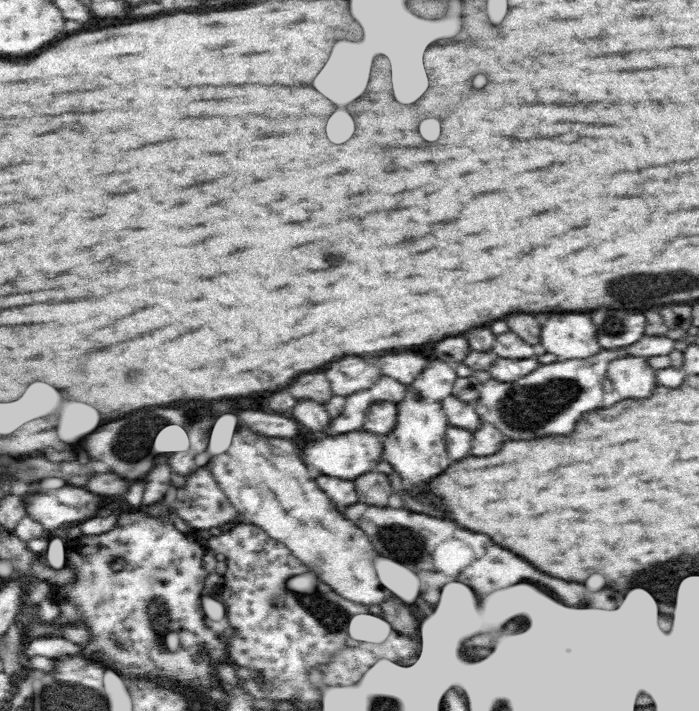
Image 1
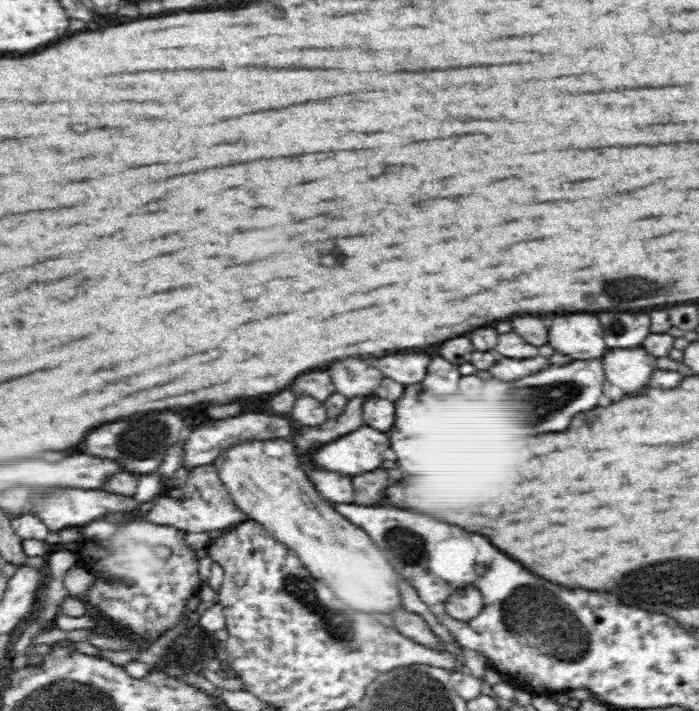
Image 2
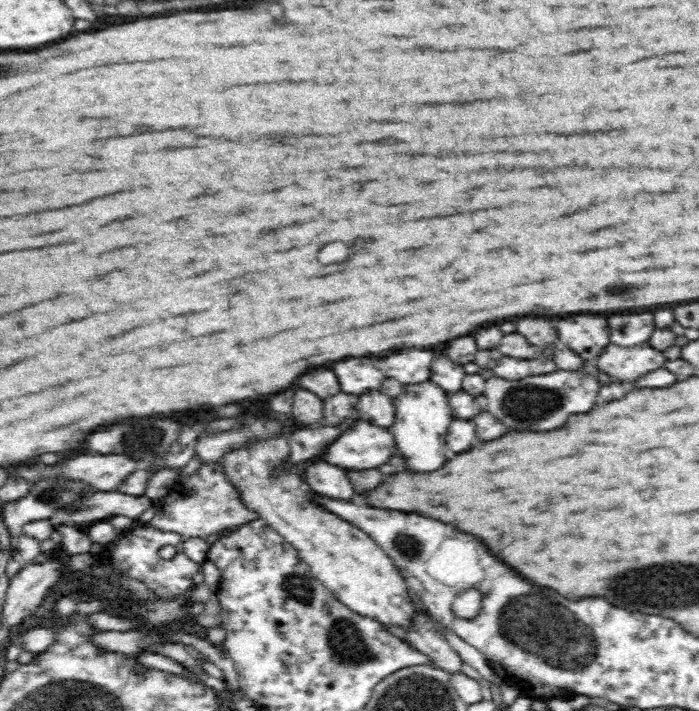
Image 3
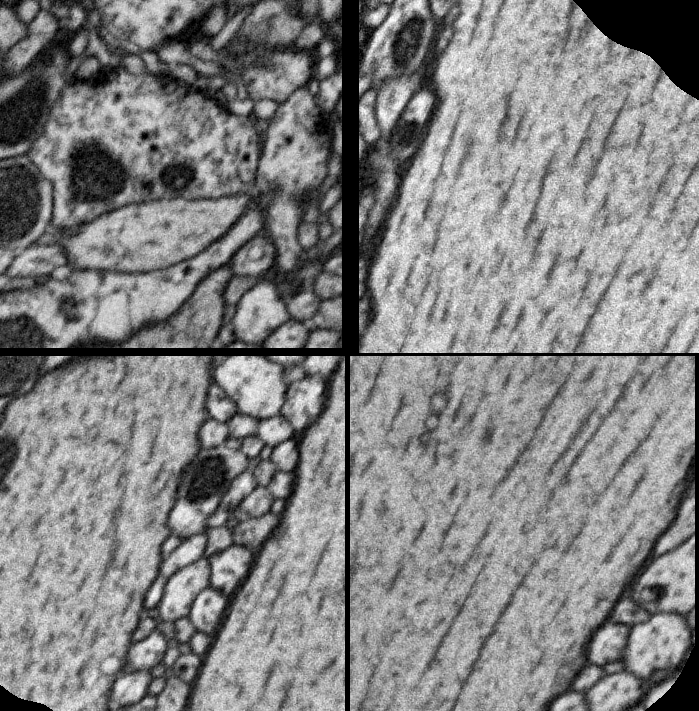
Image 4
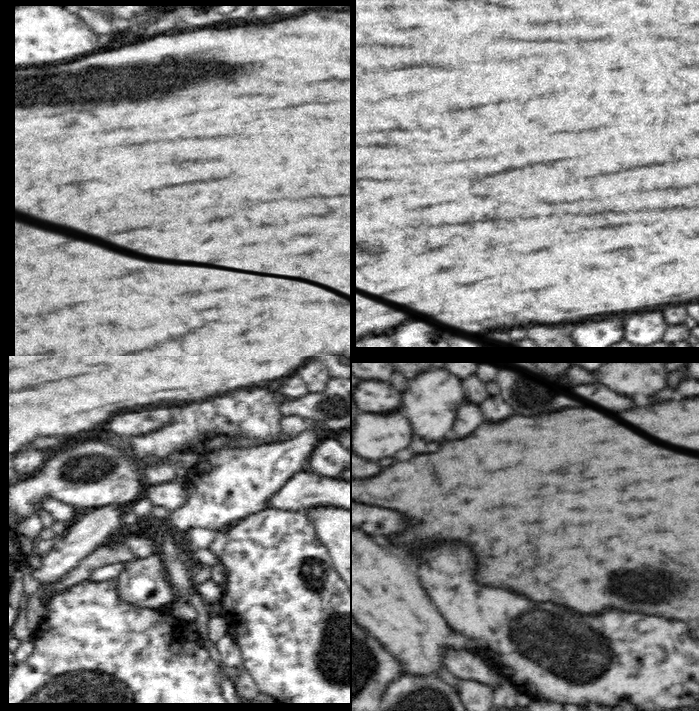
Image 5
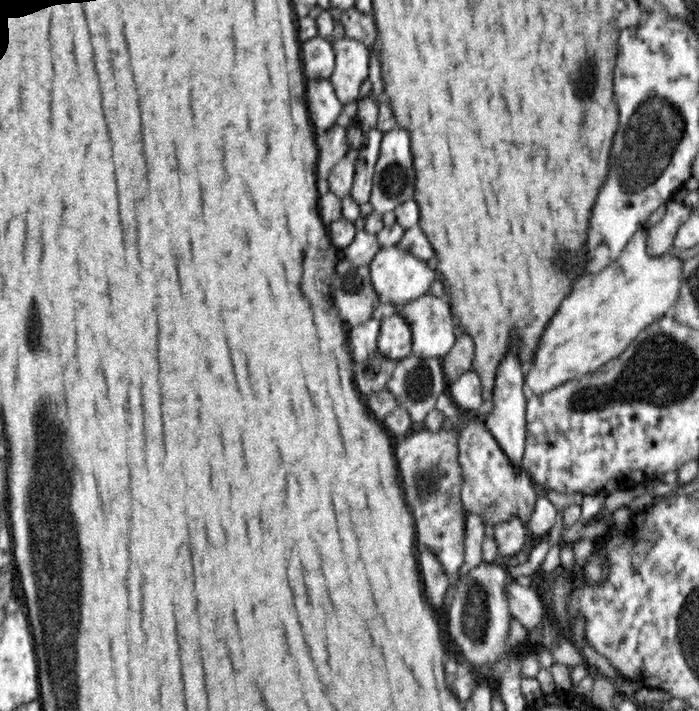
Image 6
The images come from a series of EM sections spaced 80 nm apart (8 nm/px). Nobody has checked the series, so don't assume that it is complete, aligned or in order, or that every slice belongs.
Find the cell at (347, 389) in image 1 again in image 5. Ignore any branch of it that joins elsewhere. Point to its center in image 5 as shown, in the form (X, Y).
(368, 367)

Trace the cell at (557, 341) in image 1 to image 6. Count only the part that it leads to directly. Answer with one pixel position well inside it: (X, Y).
(325, 109)

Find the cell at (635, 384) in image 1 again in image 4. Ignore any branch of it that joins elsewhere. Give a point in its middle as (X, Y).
(185, 585)

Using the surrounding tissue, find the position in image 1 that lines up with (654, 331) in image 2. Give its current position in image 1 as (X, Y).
(654, 331)

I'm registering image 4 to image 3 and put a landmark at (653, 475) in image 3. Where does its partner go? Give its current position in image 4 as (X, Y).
(76, 541)

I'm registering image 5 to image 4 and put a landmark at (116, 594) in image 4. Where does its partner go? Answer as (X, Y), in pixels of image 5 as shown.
(672, 432)

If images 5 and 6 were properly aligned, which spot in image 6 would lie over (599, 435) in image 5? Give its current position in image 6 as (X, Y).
(436, 112)

